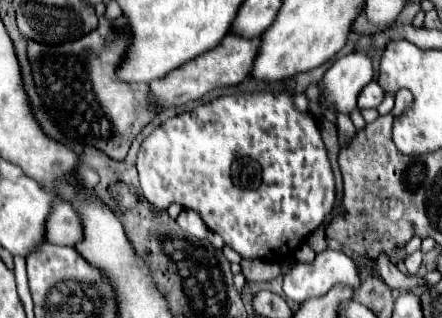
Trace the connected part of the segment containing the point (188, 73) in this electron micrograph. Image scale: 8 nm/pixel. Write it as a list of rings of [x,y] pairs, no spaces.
[[[227,32],[227,36],[221,40],[219,46],[213,50],[201,54],[199,58],[193,58],[193,62],[173,70],[173,74],[167,74],[165,78],[159,78],[151,84],[151,94],[153,100],[159,102],[161,106],[173,106],[173,104],[187,104],[191,100],[203,98],[207,92],[219,88],[219,86],[233,86],[243,82],[245,78],[251,76],[253,60],[257,56],[261,44],[261,36],[257,38],[243,38],[235,32]]]

